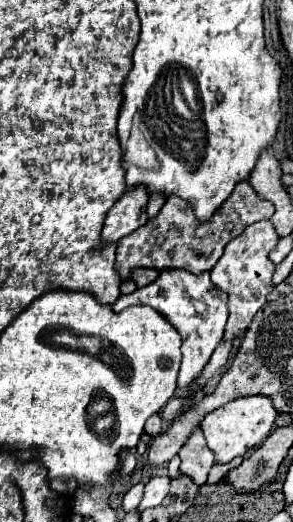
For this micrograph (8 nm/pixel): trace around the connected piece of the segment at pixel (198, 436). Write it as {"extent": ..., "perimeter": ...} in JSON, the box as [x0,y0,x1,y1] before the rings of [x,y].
{"extent":[179,428,215,486],"perimeter":[[[197,428],[187,440],[187,444],[179,450],[179,458],[181,458],[181,472],[189,476],[197,486],[203,486],[207,482],[207,474],[215,464],[215,460],[205,444],[201,428]]]}

